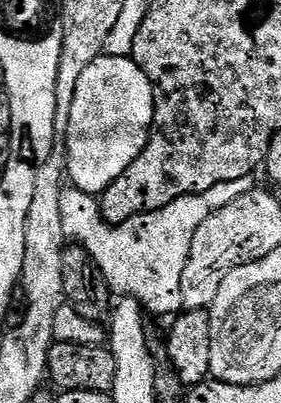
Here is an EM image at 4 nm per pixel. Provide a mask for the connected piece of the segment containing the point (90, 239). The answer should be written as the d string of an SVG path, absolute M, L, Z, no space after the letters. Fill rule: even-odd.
M255 176L234 179L230 183L218 183L210 187L210 191L201 193L188 193L184 197L174 199L166 207L162 207L153 213L143 213L134 219L126 219L126 223L121 225L107 225L100 217L99 200L91 193L84 193L75 187L64 189L62 195L62 227L64 236L69 242L80 245L98 263L98 267L104 276L104 282L108 284L109 290L113 294L133 297L139 301L140 305L149 314L157 313L158 316L164 317L167 313L176 315L182 309L182 271L186 267L186 259L190 255L190 243L194 243L194 231L214 215L226 203L241 197L243 193L249 193L252 189L257 188L258 181Z

